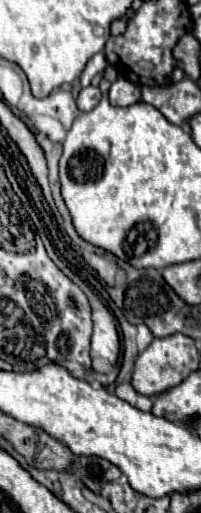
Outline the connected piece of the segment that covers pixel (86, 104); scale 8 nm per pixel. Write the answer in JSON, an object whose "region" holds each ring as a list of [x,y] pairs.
{"region":[[[89,85],[89,87],[83,87],[83,89],[81,89],[81,93],[79,93],[79,97],[77,97],[77,107],[79,107],[81,111],[91,111],[99,101],[101,101],[101,91],[99,91],[99,87]]]}

